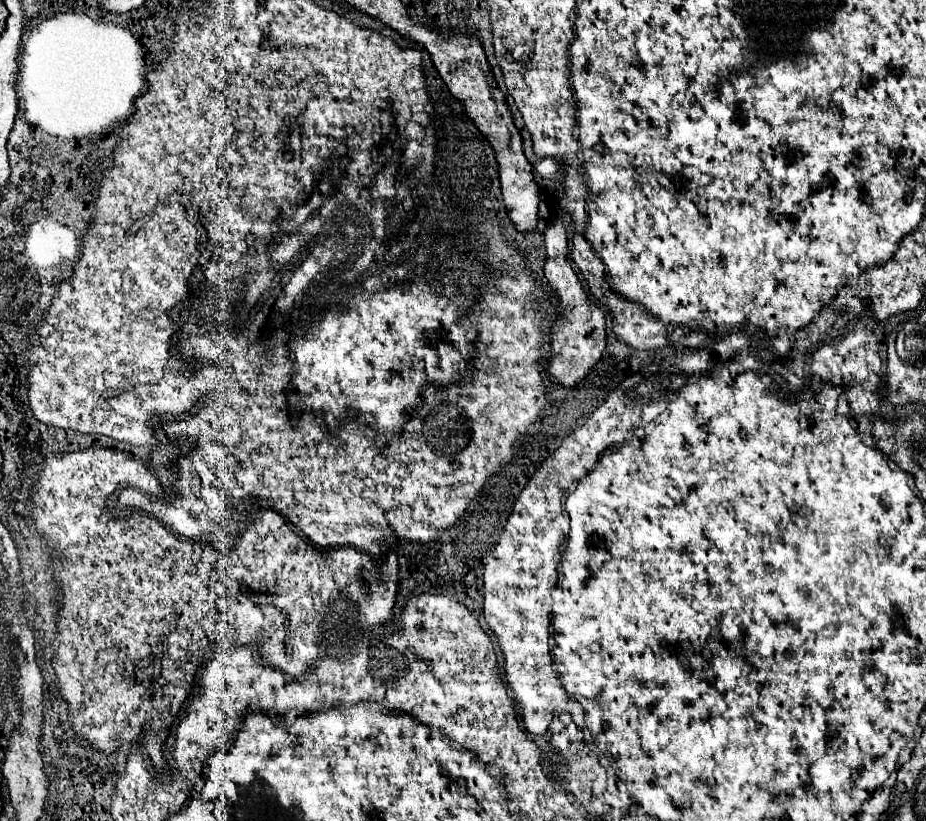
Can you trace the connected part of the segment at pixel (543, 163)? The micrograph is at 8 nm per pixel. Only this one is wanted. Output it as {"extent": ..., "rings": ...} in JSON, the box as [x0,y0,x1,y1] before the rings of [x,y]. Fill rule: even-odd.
{"extent":[533,157,561,177],"rings":[[[547,157],[547,159],[539,159],[539,161],[533,165],[533,169],[535,169],[541,177],[555,177],[555,175],[559,175],[561,165],[559,165],[555,159]]]}

